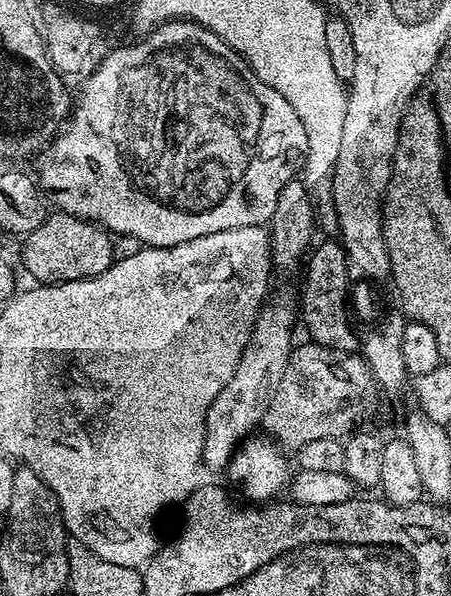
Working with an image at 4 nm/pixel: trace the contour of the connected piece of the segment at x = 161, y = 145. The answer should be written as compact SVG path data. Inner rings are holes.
M167 22L158 25L145 38L135 41L131 48L111 47L107 55L98 61L97 71L81 85L82 97L73 101L72 118L67 119L49 149L41 153L41 187L47 193L54 192L59 209L91 220L93 224L101 224L111 234L123 232L134 240L142 240L138 242L144 242L147 248L176 246L179 240L200 238L203 232L232 230L241 224L265 225L274 212L274 200L280 198L282 185L299 175L299 158L306 155L308 134L304 134L304 125L300 123L296 110L292 110L292 106L288 106L288 102L280 98L272 86L258 80L258 75L250 71L250 64L245 58L236 55L216 33L209 32L202 24Z

